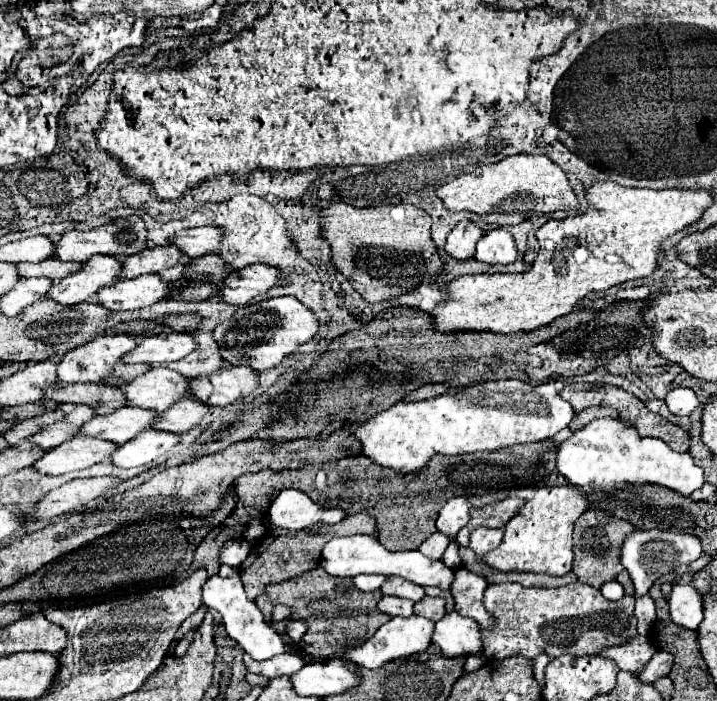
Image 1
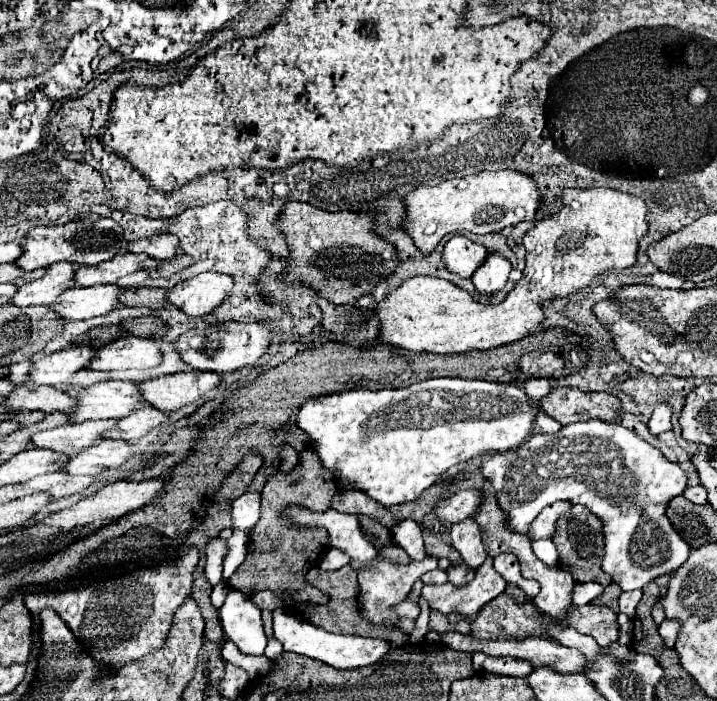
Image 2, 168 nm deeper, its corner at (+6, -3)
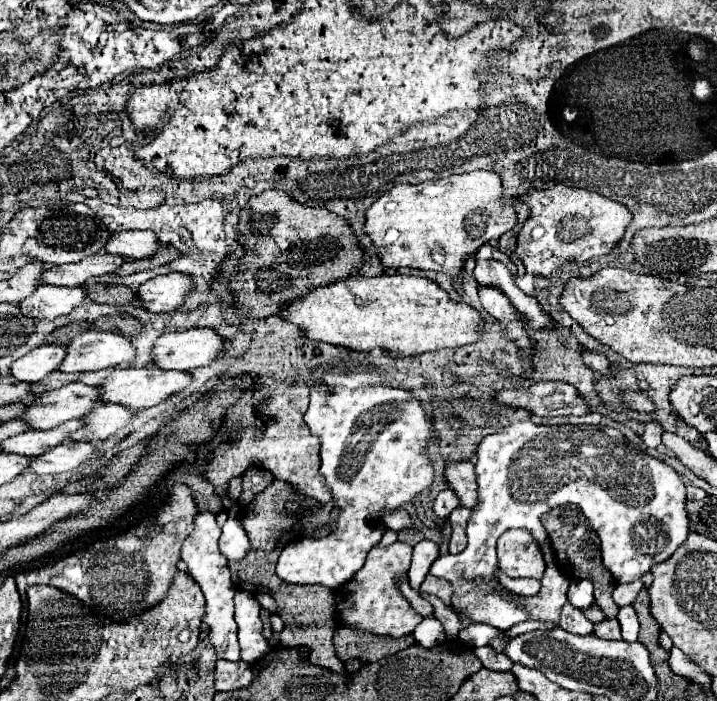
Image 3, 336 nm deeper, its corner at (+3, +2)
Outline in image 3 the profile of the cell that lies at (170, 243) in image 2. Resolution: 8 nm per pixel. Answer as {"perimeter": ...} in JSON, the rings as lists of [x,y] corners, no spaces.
{"perimeter":[[[126,230],[118,232],[108,240],[108,254],[118,254],[124,258],[150,258],[160,248],[158,236],[152,230]]]}

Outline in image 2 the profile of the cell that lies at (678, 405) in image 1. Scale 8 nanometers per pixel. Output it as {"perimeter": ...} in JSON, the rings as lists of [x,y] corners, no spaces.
{"perimeter":[[[657,405],[653,415],[647,421],[651,435],[661,435],[665,431],[671,431],[671,407],[669,405]]]}

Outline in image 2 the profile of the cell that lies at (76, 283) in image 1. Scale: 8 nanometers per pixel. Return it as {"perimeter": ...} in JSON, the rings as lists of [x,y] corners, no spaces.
{"perimeter":[[[57,263],[45,267],[47,273],[29,285],[23,285],[17,289],[17,297],[13,297],[11,303],[17,307],[27,307],[27,305],[53,305],[55,299],[73,285],[73,273],[77,265],[73,263]]]}

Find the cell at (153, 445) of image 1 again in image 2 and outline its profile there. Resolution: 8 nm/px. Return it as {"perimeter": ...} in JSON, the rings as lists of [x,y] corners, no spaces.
{"perimeter":[[[99,441],[91,445],[83,453],[69,457],[69,461],[61,467],[63,473],[69,475],[99,475],[111,467],[121,467],[131,457],[131,447],[125,441]]]}

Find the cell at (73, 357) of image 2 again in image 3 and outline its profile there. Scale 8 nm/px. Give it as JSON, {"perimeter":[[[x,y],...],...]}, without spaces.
{"perimeter":[[[48,344],[48,346],[34,348],[24,358],[18,358],[12,364],[10,374],[16,380],[36,384],[42,378],[46,378],[50,372],[58,370],[58,366],[64,362],[66,354],[68,354],[66,348],[64,346],[56,346],[56,344]]]}

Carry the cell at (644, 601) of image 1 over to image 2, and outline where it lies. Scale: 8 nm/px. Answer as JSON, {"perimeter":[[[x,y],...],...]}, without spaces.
{"perimeter":[[[635,589],[635,591],[629,591],[629,593],[621,593],[621,597],[619,597],[621,613],[625,613],[627,617],[633,617],[639,599],[641,599],[641,589]]]}

